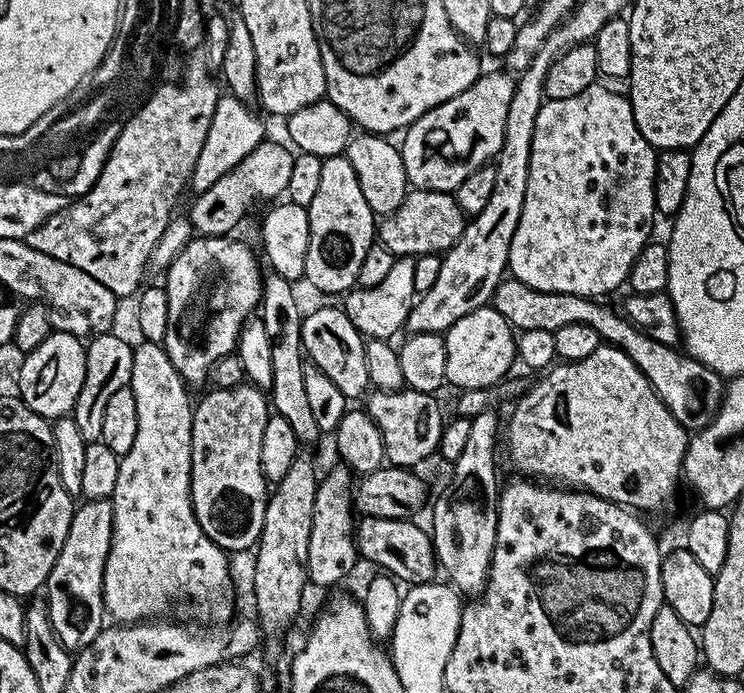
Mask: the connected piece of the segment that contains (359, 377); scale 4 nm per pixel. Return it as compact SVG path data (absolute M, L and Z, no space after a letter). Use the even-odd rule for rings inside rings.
M343 307L316 308L309 316L307 313L301 319L300 348L302 352L308 355L307 359L311 364L318 370L322 370L322 374L326 374L326 378L330 378L330 382L334 382L334 386L338 386L338 390L342 390L342 394L349 398L360 395L363 397L370 388L366 370L365 343L365 337L360 335L354 322L350 322Z

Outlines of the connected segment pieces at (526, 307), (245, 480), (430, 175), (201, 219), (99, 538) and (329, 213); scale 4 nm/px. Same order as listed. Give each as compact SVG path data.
M506 278L496 288L492 306L508 320L517 331L526 329L556 332L567 323L592 325L600 338L627 354L659 394L660 400L674 414L674 418L687 431L697 432L709 425L720 409L725 394L723 377L698 362L688 353L671 345L660 343L628 320L621 311L604 305L591 297L534 290L515 278Z
M247 382L236 384L233 388L216 388L201 398L200 404L195 405L192 414L192 509L196 515L196 521L202 526L202 530L210 537L216 545L235 554L243 548L251 549L259 541L262 522L266 518L266 502L270 491L269 481L264 478L262 470L262 434L266 431L266 422L270 415L270 400L267 395L256 385Z
M485 71L469 88L462 90L462 94L434 106L408 125L408 183L412 188L455 193L474 170L487 165L499 153L506 130L506 114L510 114L510 100L514 98L517 81L513 73L499 71Z
M271 138L265 139L224 177L218 178L205 193L197 195L193 199L192 216L190 215L193 229L205 236L226 236L235 233L235 228L243 222L244 215L259 200L272 202L283 197L290 186L290 174L294 171L293 149L287 143L284 144L279 144Z
M73 522L66 534L66 542L62 542L58 562L54 562L54 570L50 570L48 583L42 589L50 626L54 630L56 640L73 654L90 646L90 642L94 642L94 638L98 638L98 634L106 627L104 567L111 545L111 523Z
M347 155L330 156L324 160L322 175L314 202L310 202L310 242L306 246L306 270L304 280L312 283L320 292L348 294L357 287L358 269L366 250L378 236L378 217L370 210L358 186L358 174L350 166Z

